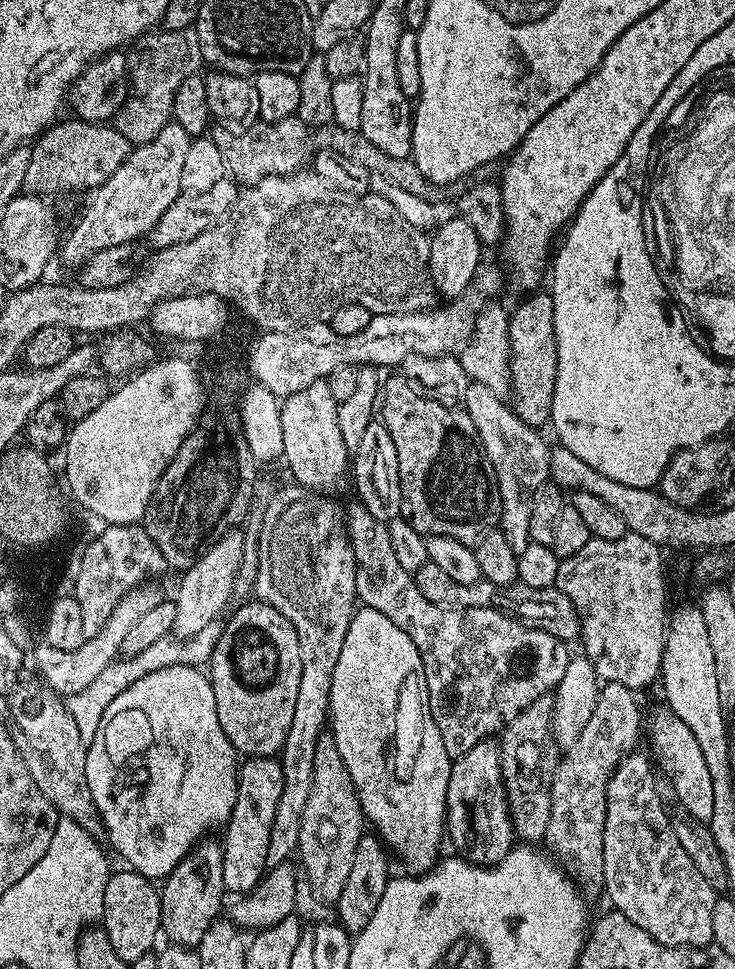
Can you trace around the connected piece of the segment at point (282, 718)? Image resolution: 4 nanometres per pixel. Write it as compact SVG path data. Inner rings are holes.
M253 599L251 603L242 605L227 623L223 623L210 661L210 669L212 668L210 679L214 690L214 706L218 706L218 722L222 722L222 730L226 730L226 738L230 738L236 753L244 758L276 756L279 753L280 748L286 742L286 733L290 730L290 722L294 718L294 705L298 702L298 685L302 679L302 654L298 654L298 634L294 630L294 626L290 626L288 619L282 614L278 614L278 610L274 610L274 606L265 604L264 601L258 599Z

